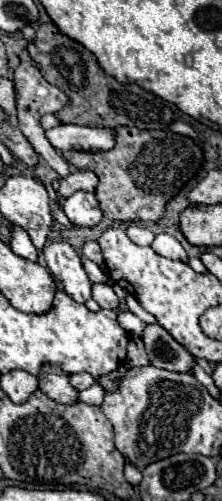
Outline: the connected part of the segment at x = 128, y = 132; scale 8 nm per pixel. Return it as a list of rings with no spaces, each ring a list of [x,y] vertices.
[[[115,127],[115,147],[101,153],[63,151],[61,155],[77,169],[91,169],[99,177],[97,201],[103,215],[113,221],[159,221],[167,203],[203,169],[203,147],[173,131],[141,131],[137,127]]]

